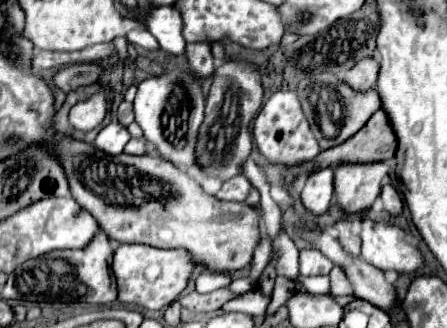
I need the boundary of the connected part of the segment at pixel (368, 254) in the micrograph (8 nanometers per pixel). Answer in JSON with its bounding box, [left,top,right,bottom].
[362,220,424,274]

